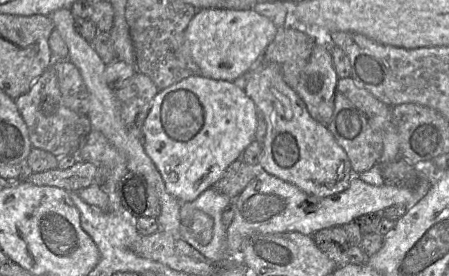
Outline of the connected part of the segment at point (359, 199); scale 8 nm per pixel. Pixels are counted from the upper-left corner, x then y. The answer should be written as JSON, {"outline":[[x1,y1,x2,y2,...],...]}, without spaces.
{"outline":[[261,170,236,198,232,198,234,217,227,227,227,257,238,257,244,239,254,234,300,232,313,236,321,229,343,226,365,214,382,213,393,205,415,205,426,196,433,182,420,179,417,186,410,189,386,184,374,186,354,176,346,190,327,197,316,197]]}

